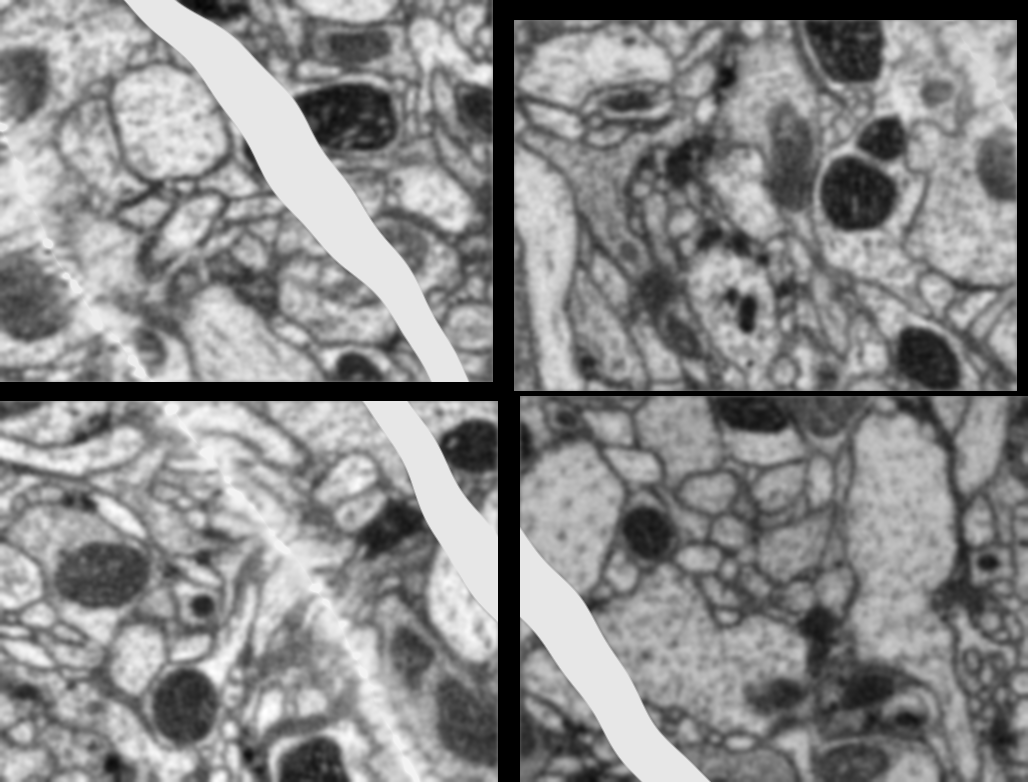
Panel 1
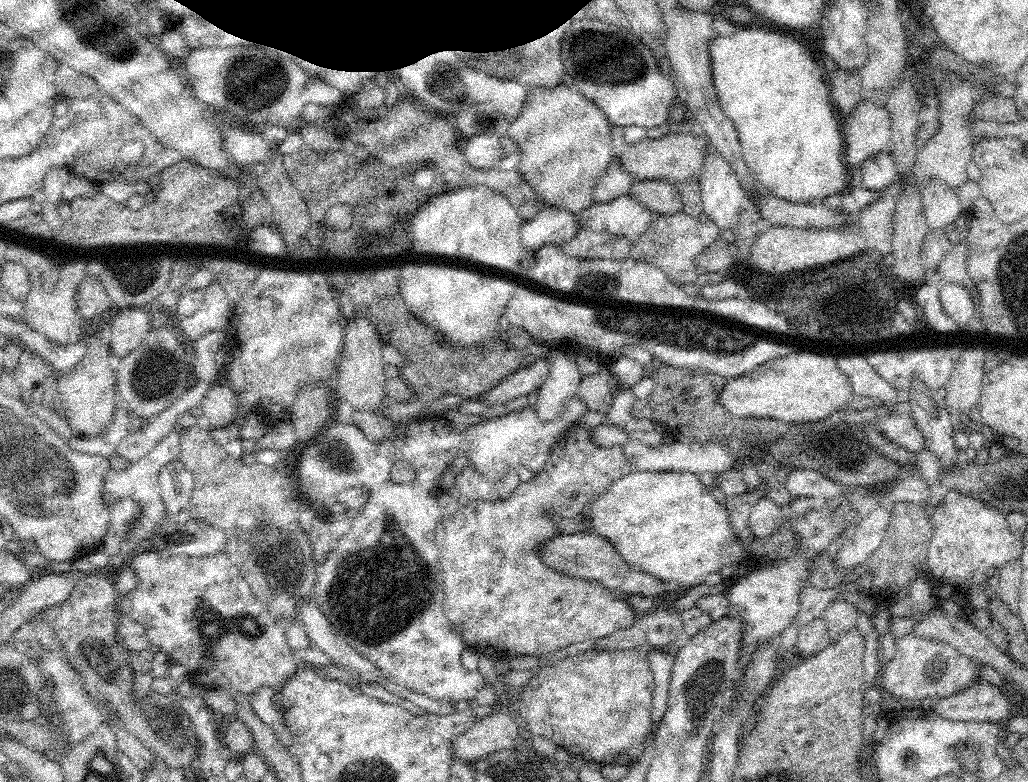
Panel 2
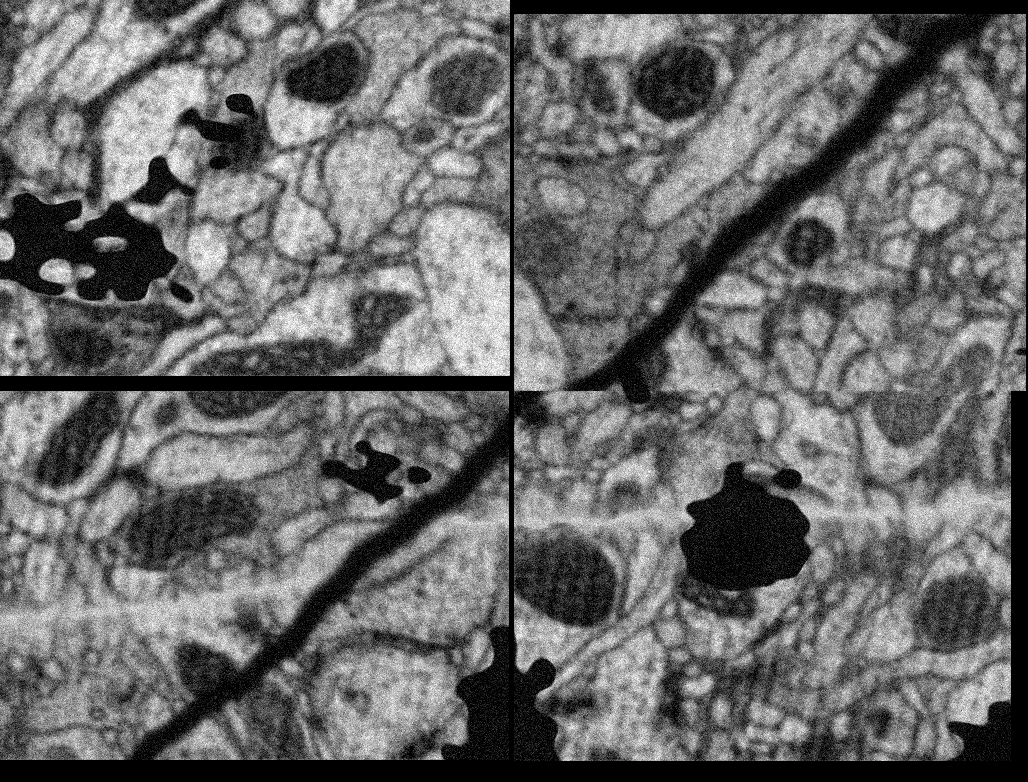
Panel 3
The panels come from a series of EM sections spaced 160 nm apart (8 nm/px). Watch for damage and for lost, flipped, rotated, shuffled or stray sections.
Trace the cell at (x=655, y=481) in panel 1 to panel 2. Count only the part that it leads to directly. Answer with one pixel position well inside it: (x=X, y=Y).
(x=491, y=153)

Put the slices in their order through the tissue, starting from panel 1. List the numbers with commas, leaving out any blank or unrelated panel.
1, 2, 3

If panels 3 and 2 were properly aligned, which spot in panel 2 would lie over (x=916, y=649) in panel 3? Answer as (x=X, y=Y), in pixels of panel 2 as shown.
(x=51, y=725)

